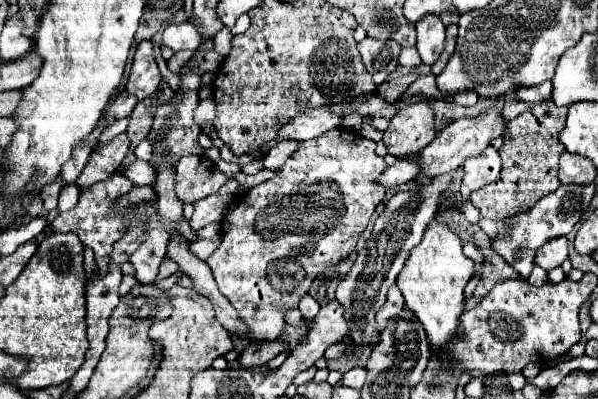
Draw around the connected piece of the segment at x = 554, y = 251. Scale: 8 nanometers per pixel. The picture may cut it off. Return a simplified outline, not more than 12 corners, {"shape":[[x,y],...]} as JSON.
{"shape":[[565,236],[537,248],[535,262],[545,270],[567,258]]}

